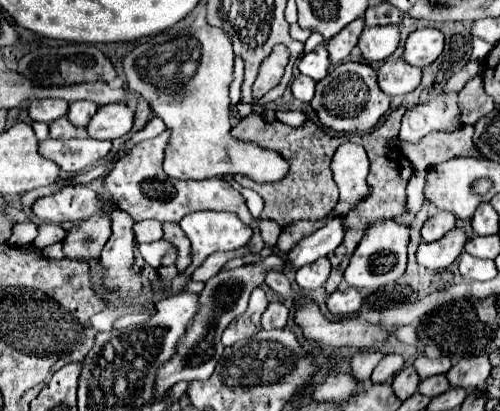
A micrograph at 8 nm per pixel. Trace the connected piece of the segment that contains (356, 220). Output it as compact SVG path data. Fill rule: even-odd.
M399 105L397 109L393 109L389 113L389 117L381 123L381 127L375 127L373 131L363 133L363 135L355 135L355 143L359 143L359 145L363 145L367 149L367 155L369 155L369 161L371 161L371 171L369 171L369 177L367 177L369 193L367 193L365 199L361 199L355 205L355 209L351 209L345 215L341 215L343 221L345 221L343 223L343 227L345 227L345 239L343 239L343 243L333 253L327 255L327 259L333 265L331 275L329 275L327 283L325 283L327 293L333 293L341 285L343 271L349 265L349 259L351 259L357 243L361 241L367 225L373 223L373 221L377 221L377 219L395 219L395 217L399 217L399 215L403 215L407 211L405 209L405 205L407 205L405 189L407 189L409 179L413 177L413 165L409 163L409 159L399 149L395 149L395 147L389 145L397 137L397 133L399 133L399 123L401 123L401 117L403 117L405 111L407 109L403 105Z

